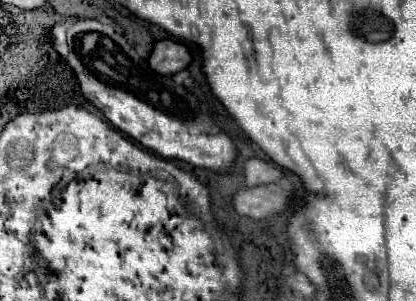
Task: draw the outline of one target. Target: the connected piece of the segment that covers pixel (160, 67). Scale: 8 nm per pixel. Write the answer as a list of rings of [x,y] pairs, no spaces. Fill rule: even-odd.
[[[171,38],[157,40],[147,58],[147,64],[153,68],[153,72],[159,74],[175,74],[183,70],[189,62],[191,62],[189,50]]]

